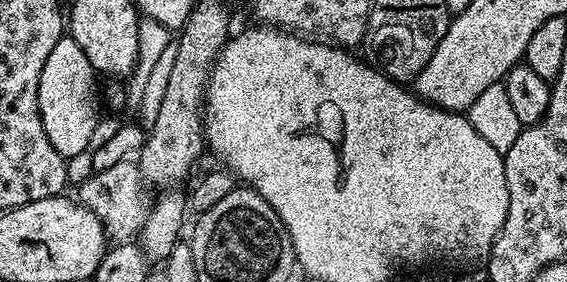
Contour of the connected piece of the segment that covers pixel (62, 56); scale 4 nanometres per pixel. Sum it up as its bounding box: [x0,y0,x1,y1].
[37,35,99,159]

